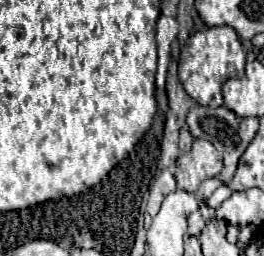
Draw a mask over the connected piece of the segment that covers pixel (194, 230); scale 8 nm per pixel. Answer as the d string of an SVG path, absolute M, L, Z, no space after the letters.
M201 211L191 213L187 219L188 234L191 236L199 236L201 231L205 228L205 217L201 215Z

